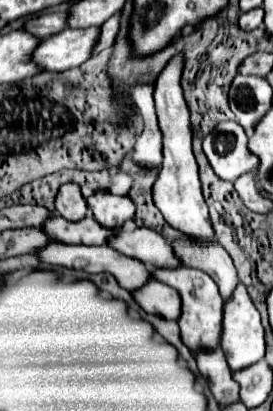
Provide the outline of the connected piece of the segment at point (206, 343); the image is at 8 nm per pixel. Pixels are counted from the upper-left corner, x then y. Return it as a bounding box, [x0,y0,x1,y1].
[156,267,224,353]

